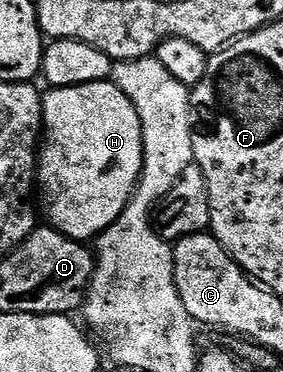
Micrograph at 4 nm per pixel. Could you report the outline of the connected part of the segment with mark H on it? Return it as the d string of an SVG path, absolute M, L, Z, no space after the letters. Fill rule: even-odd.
M107 80L93 82L92 84L80 84L79 86L60 86L47 89L42 100L42 124L44 127L44 141L40 146L36 186L40 191L40 206L44 211L45 221L47 218L50 221L47 223L53 229L59 230L64 236L75 238L78 242L97 239L98 235L103 234L124 212L124 208L130 203L130 197L134 195L134 189L138 187L138 180L142 176L144 144L142 143L140 116L132 104L132 100L128 100L128 96L124 96L122 89L113 80Z

